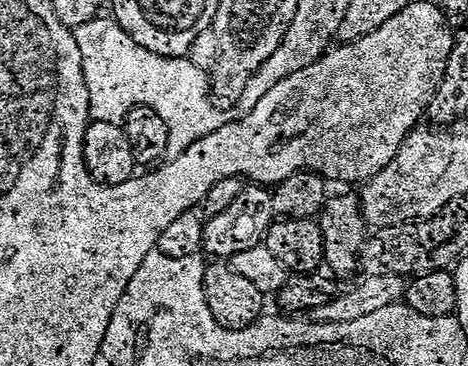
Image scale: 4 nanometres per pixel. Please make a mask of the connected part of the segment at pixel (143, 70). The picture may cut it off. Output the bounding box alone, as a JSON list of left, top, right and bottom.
[74,17,217,145]

